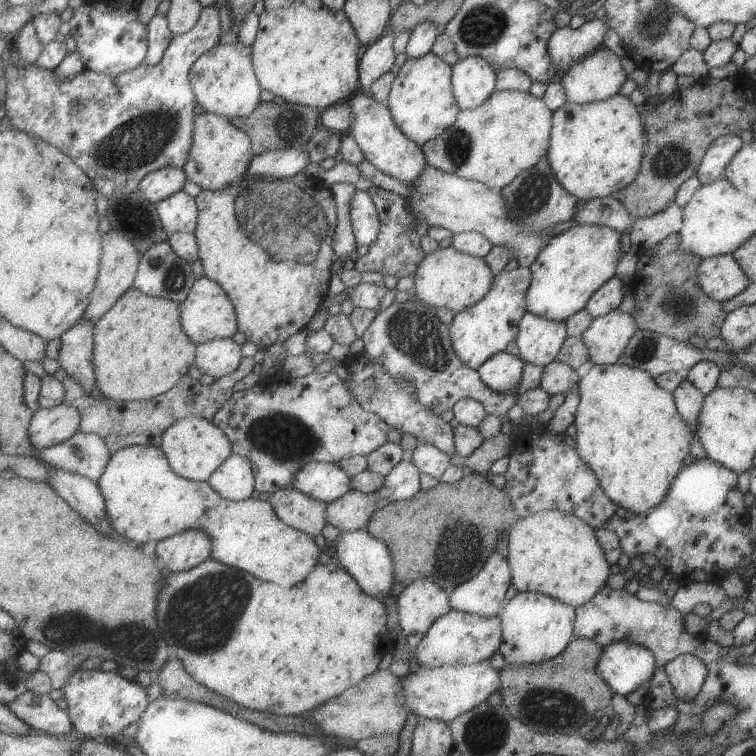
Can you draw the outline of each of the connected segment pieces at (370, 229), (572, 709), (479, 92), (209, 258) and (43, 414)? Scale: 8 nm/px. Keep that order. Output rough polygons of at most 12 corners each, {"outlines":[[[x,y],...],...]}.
{"outlines":[[[357,191],[351,218],[358,245],[373,245],[381,216],[373,196]],[[574,638],[505,664],[502,706],[537,734],[575,732],[613,692],[601,647]],[[480,57],[453,66],[461,111],[496,90],[496,71]],[[304,172],[204,190],[206,276],[259,350],[328,297],[338,208]],[[41,407],[30,426],[37,451],[80,431],[80,409]]]}

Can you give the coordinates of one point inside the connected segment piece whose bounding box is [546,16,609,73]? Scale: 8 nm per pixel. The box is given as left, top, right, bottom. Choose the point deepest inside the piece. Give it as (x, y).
(566, 45)

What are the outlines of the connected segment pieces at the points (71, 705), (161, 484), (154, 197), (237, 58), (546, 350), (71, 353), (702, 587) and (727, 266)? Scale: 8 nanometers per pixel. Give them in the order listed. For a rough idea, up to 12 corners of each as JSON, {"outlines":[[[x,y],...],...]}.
{"outlines":[[[77,668],[62,690],[76,733],[107,741],[138,723],[146,688]],[[162,448],[112,453],[98,483],[137,545],[205,530],[213,559],[287,588],[315,536],[271,501],[179,476]],[[184,168],[151,172],[140,192],[157,205],[185,188]],[[219,44],[193,64],[198,104],[247,118],[263,89],[252,46]],[[526,311],[514,342],[524,364],[555,361],[566,322]],[[83,316],[60,337],[58,362],[88,394],[97,324]],[[691,582],[669,604],[682,616],[695,604],[711,609],[727,598],[721,586]],[[731,254],[701,259],[697,284],[723,303],[749,280]]]}

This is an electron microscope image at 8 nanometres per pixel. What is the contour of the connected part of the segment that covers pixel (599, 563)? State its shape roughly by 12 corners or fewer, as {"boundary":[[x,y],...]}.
{"boundary":[[570,513],[518,518],[506,559],[518,592],[577,608],[611,564]]}

